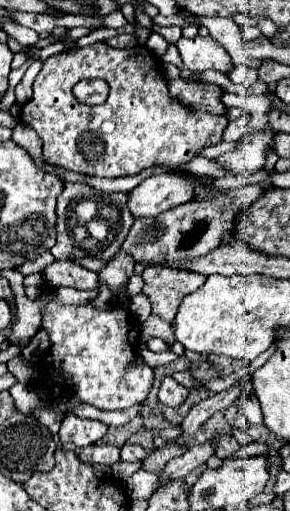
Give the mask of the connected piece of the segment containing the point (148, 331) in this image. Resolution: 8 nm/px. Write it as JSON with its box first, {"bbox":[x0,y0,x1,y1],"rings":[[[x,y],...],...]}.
{"bbox":[140,315,175,347],"rings":[[[150,315],[147,321],[141,324],[140,341],[146,343],[153,337],[162,338],[168,347],[175,342],[173,327],[161,318]]]}

